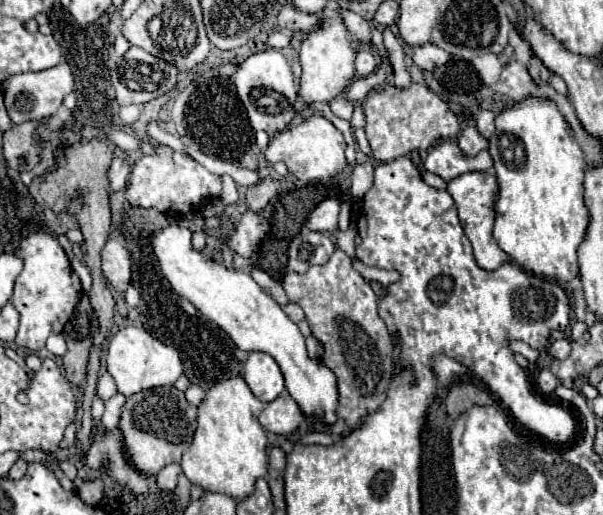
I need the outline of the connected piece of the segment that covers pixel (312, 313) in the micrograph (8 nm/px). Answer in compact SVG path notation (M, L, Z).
M339 248L325 266L313 266L305 274L289 272L283 288L289 300L303 308L313 336L325 346L323 362L335 372L339 384L339 418L351 428L357 426L383 404L393 376L393 340L379 316L377 294Z

